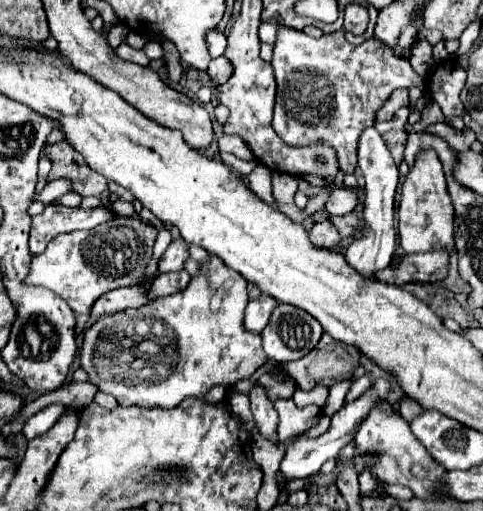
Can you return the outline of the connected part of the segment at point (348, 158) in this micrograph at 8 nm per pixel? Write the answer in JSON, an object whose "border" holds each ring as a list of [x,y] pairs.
{"border":[[[277,25],[277,39],[273,47],[273,73],[277,79],[277,103],[273,129],[277,135],[289,145],[311,145],[317,141],[325,141],[337,149],[339,169],[345,173],[353,173],[357,167],[357,139],[361,131],[373,125],[375,113],[381,103],[395,91],[411,85],[423,85],[423,77],[415,73],[407,57],[401,57],[387,43],[371,37],[361,45],[351,45],[345,39],[345,31],[339,29],[335,33],[323,35],[321,39],[313,39],[303,31],[297,31],[287,25]]]}

